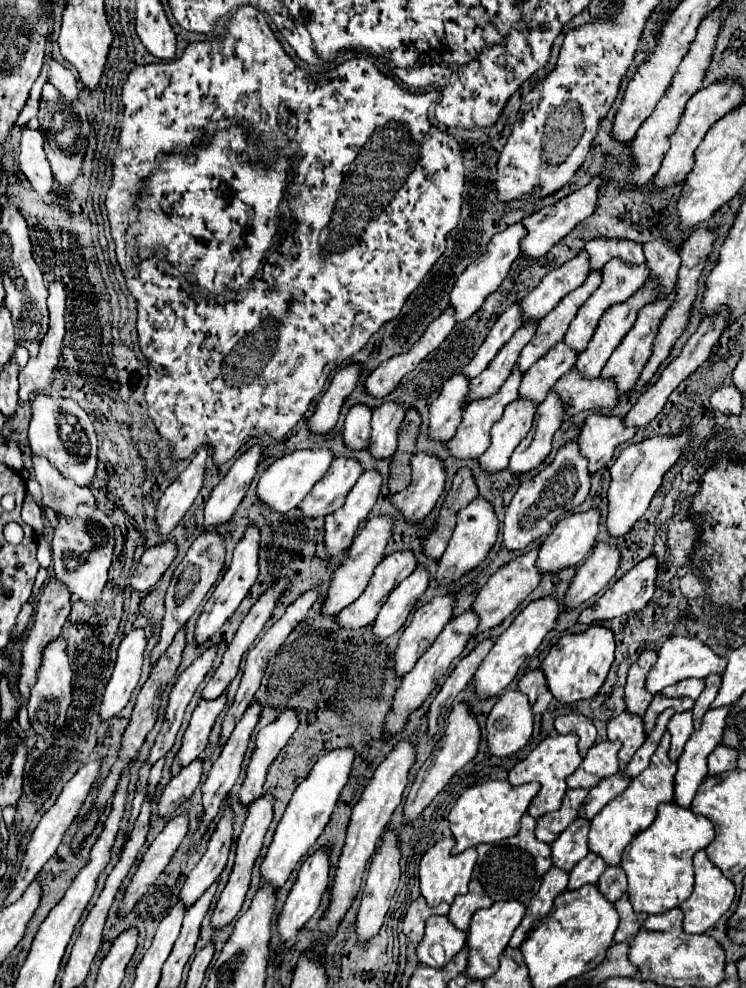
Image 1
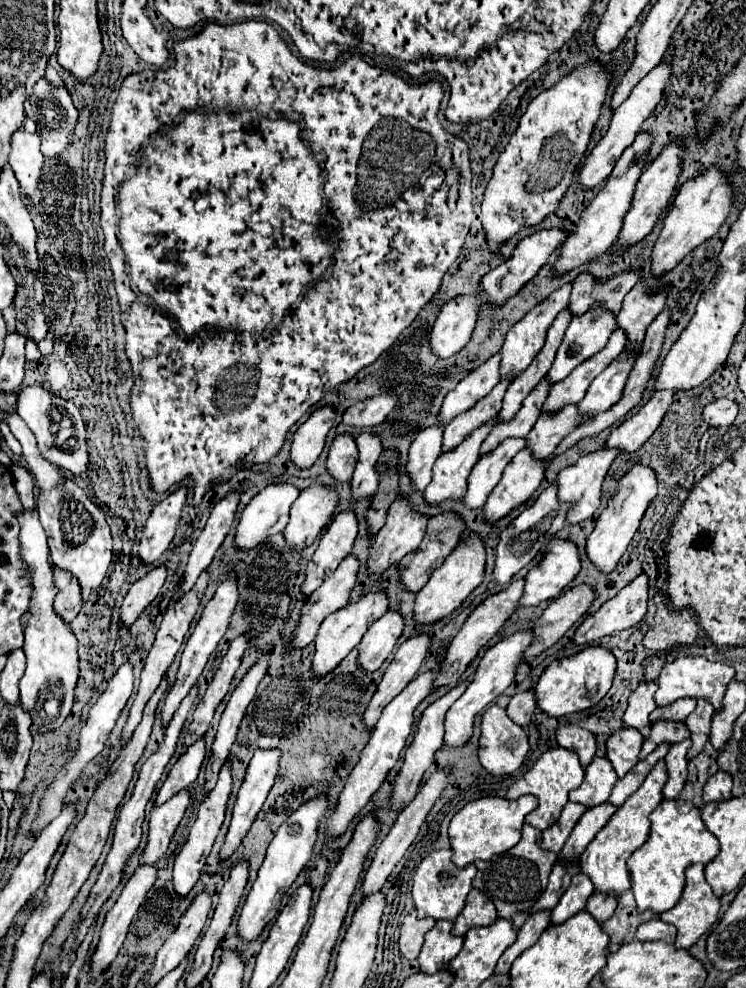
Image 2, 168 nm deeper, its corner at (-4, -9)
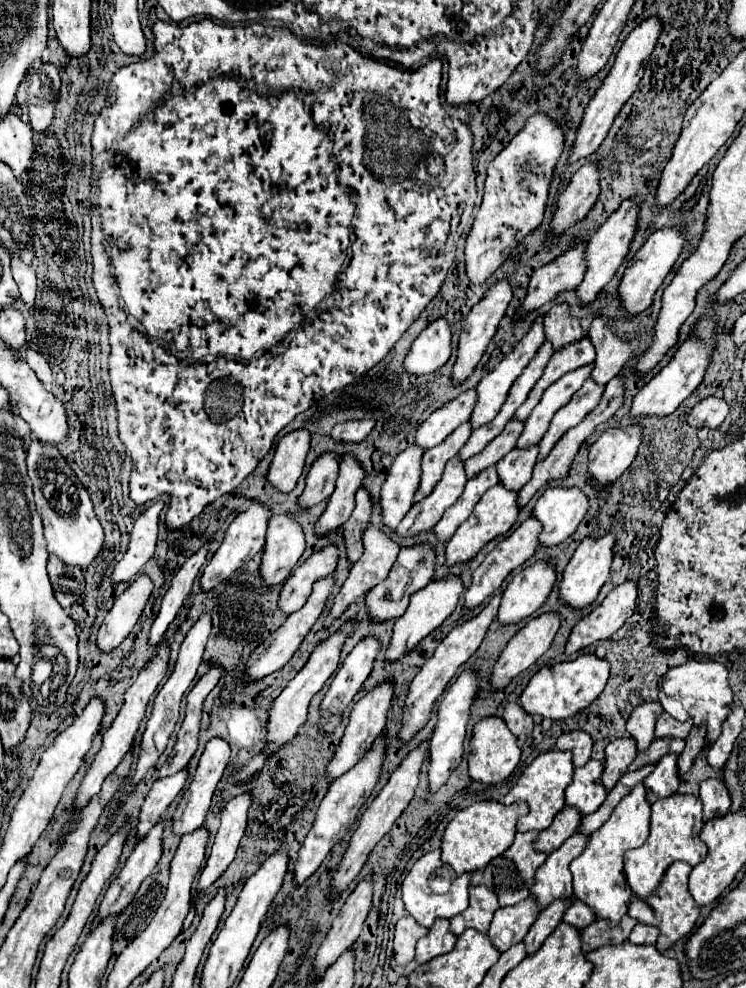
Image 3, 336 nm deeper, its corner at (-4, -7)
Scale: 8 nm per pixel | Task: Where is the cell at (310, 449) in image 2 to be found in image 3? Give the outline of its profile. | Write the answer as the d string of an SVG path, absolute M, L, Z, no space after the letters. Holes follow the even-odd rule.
M294 431L278 441L266 479L280 493L290 493L296 487L296 481L304 469L308 447L310 447L308 431Z

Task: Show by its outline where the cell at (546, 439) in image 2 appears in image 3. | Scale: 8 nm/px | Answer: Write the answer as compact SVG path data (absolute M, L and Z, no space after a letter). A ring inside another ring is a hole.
M538 445L526 451L512 449L504 459L500 459L500 463L496 463L498 483L510 491L520 491L532 477L536 457L538 457Z

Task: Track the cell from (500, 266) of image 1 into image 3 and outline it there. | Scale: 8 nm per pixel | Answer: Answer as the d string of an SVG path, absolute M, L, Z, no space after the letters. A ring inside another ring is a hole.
M444 319L430 323L404 357L404 371L408 375L424 375L440 369L450 359L450 337L452 331Z

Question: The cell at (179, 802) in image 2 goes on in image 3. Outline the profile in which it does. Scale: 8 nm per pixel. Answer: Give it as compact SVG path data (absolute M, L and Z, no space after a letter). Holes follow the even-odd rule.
M156 823L154 829L136 845L136 849L132 851L132 855L128 857L126 865L122 867L122 871L114 877L114 881L110 883L98 915L94 917L90 931L94 927L98 927L104 919L118 915L122 909L126 909L134 897L134 893L138 891L140 883L154 871L158 859L160 859L160 851L162 851L162 827L164 823Z

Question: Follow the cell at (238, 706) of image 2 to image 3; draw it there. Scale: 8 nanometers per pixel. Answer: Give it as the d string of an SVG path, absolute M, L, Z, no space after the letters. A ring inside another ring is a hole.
M210 739L206 743L206 749L204 749L204 753L200 757L200 763L196 767L196 775L194 775L188 791L184 793L184 799L178 803L178 807L172 815L172 831L176 835L186 835L186 833L192 833L192 831L202 827L202 823L206 819L206 813L210 809L214 789L216 789L226 765L228 765L228 757L230 757L230 747L228 747L228 743L224 743L224 739Z

